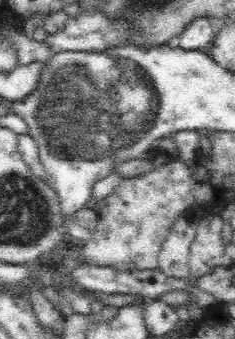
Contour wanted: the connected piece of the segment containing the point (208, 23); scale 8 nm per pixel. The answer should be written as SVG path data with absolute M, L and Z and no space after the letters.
M199 16L180 34L180 46L185 50L203 51L214 44L219 23L211 16Z

